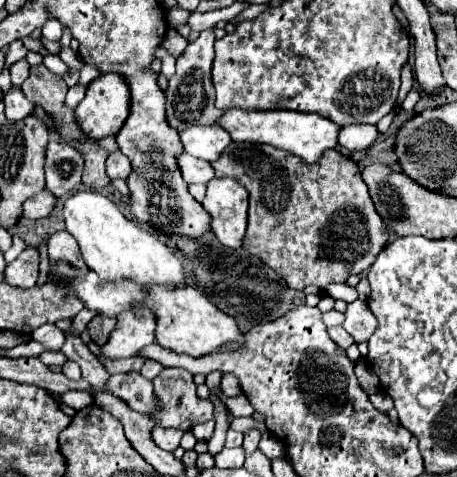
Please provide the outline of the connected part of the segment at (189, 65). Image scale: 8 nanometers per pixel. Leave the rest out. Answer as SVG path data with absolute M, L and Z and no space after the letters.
M206 29L200 33L196 41L188 45L184 55L176 59L176 73L168 81L166 93L166 121L172 129L178 133L192 127L192 125L212 125L216 123L216 117L220 117L220 109L206 107L204 115L204 103L214 103L214 87L212 87L212 59L214 59L214 31Z

